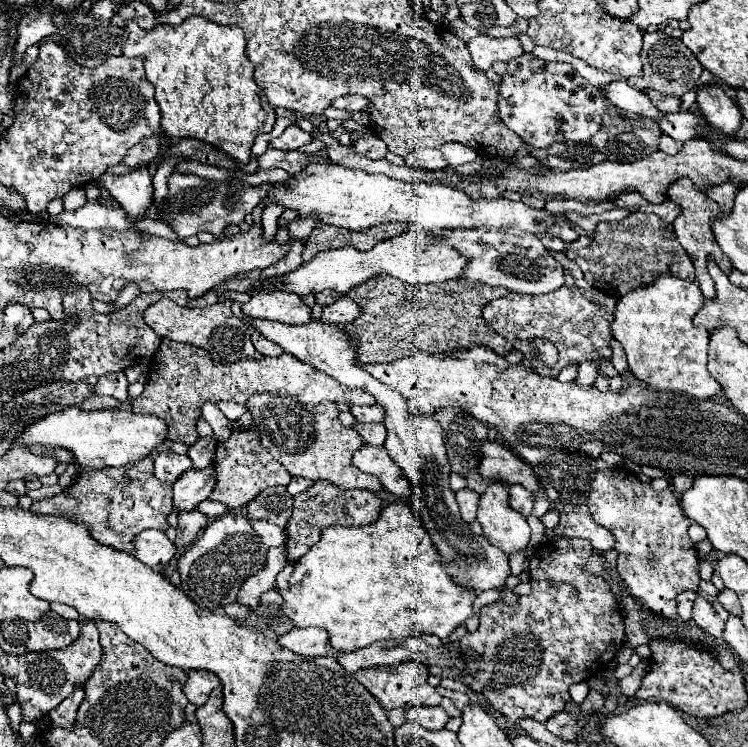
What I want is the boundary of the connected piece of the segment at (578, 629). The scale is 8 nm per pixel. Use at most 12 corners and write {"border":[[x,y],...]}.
{"border":[[586,539],[530,559],[532,593],[484,605],[458,643],[376,641],[356,673],[408,659],[546,723],[624,643]]}

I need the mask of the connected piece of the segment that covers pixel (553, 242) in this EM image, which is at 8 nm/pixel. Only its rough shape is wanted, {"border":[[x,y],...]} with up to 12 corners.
{"border":[[544,233],[540,241],[548,251],[564,251],[564,241]]}

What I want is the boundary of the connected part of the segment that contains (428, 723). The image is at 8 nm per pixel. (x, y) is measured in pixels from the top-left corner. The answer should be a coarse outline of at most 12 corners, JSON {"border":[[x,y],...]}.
{"border":[[440,705],[408,709],[406,717],[432,731],[442,729],[448,713]]}

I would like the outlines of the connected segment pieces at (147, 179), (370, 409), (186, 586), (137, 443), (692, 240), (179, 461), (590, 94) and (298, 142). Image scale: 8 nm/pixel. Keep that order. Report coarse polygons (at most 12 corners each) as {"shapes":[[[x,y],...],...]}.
{"shapes":[[[144,163],[98,183],[130,221],[146,217],[154,189]],[[380,405],[350,407],[352,415],[362,423],[384,421]],[[240,513],[178,557],[180,589],[216,615],[264,567]],[[130,409],[52,413],[24,445],[64,447],[88,469],[152,455],[168,435]],[[686,179],[668,197],[682,205],[674,221],[706,299],[716,299],[708,259],[732,269],[720,251],[710,221],[722,215],[706,193]],[[164,451],[154,457],[154,473],[174,483],[192,461]],[[508,63],[498,109],[532,147],[590,141],[606,99],[570,63]],[[298,125],[270,141],[272,149],[292,151],[312,141]]]}

